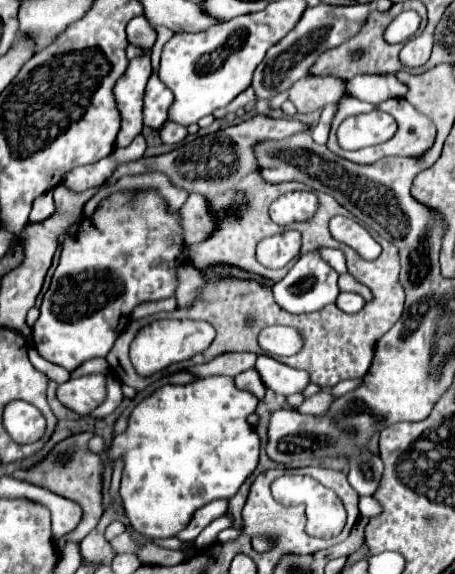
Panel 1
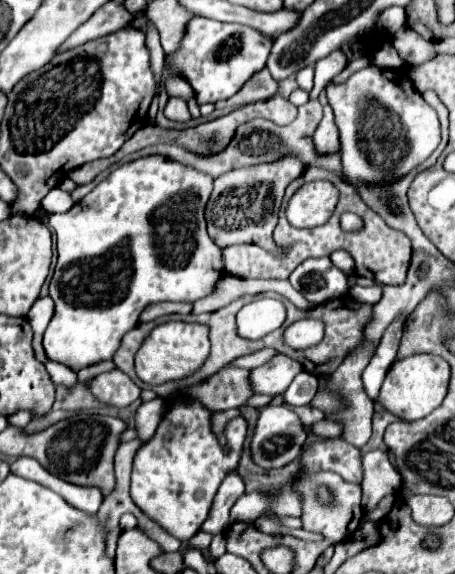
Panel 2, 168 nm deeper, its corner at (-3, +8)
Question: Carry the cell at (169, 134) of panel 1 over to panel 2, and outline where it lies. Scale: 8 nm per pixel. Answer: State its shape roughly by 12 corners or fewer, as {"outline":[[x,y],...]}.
{"outline":[[170,98],[164,116],[172,122],[188,122],[186,100]]}

